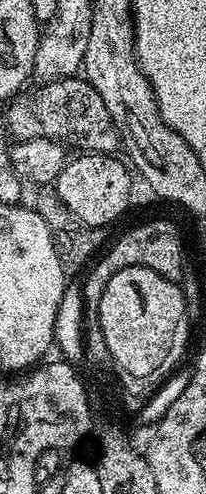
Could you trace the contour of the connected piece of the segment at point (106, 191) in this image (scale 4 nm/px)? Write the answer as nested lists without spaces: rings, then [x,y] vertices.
[[[83,152],[74,156],[67,160],[56,182],[56,190],[62,204],[74,213],[75,219],[85,225],[110,227],[130,205],[131,170],[127,162],[117,161],[117,156],[108,153]]]

